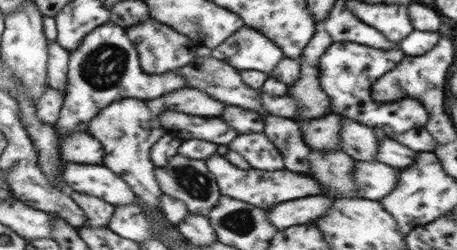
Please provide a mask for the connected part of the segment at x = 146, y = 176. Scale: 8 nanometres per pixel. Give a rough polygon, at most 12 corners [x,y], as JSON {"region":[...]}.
{"region":[[125,98],[86,125],[103,165],[155,213],[162,189],[151,146],[169,133],[146,106]]}

